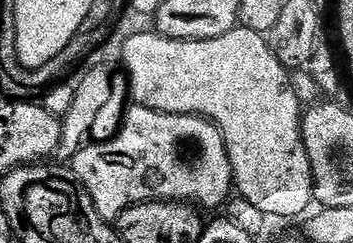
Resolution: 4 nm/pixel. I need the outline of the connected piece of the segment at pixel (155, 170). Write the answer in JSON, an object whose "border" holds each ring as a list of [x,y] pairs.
{"border":[[[131,105],[123,119],[123,128],[108,143],[88,142],[75,154],[75,178],[89,193],[97,213],[108,221],[118,220],[125,209],[139,203],[160,201],[186,201],[196,208],[219,207],[233,195],[233,176],[227,146],[219,128],[201,115],[174,115],[161,113],[148,107]]]}

